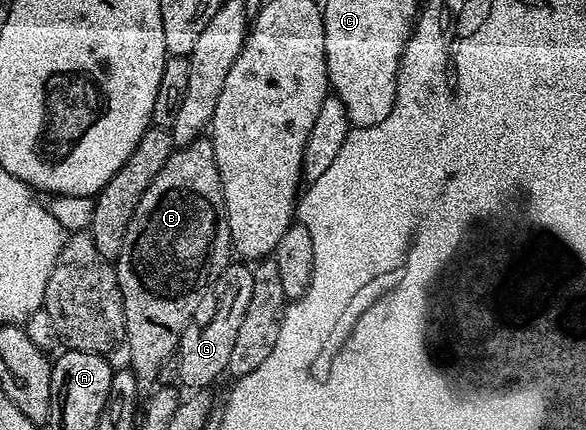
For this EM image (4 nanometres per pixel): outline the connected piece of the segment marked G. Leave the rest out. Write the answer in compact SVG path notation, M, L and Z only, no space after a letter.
M232 261L213 281L213 285L201 297L197 313L189 321L185 333L181 333L178 353L180 355L181 377L179 383L187 389L207 389L207 386L227 371L241 321L253 296L253 270L246 262Z

